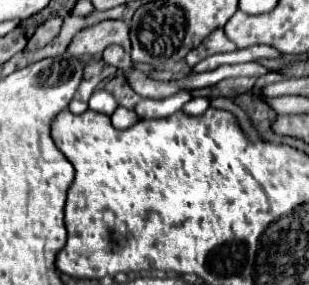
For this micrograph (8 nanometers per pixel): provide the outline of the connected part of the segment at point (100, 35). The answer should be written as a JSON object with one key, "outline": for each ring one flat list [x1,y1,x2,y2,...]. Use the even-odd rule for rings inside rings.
{"outline":[[102,21,86,31,80,31,72,45,68,47,68,53,78,55,96,55,102,53,110,45,120,45,127,52,131,50,130,26,124,21]]}

